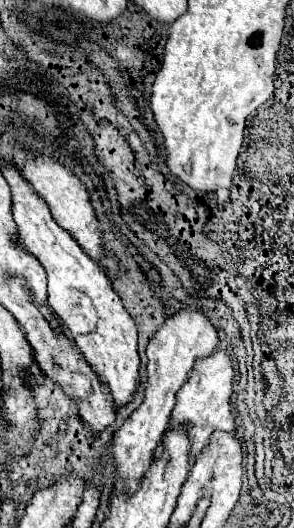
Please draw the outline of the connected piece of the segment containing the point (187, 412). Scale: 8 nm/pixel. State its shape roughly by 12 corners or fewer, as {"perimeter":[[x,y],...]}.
{"perimeter":[[222,350],[196,362],[164,434],[186,432],[190,466],[216,430],[234,430],[234,368]]}

